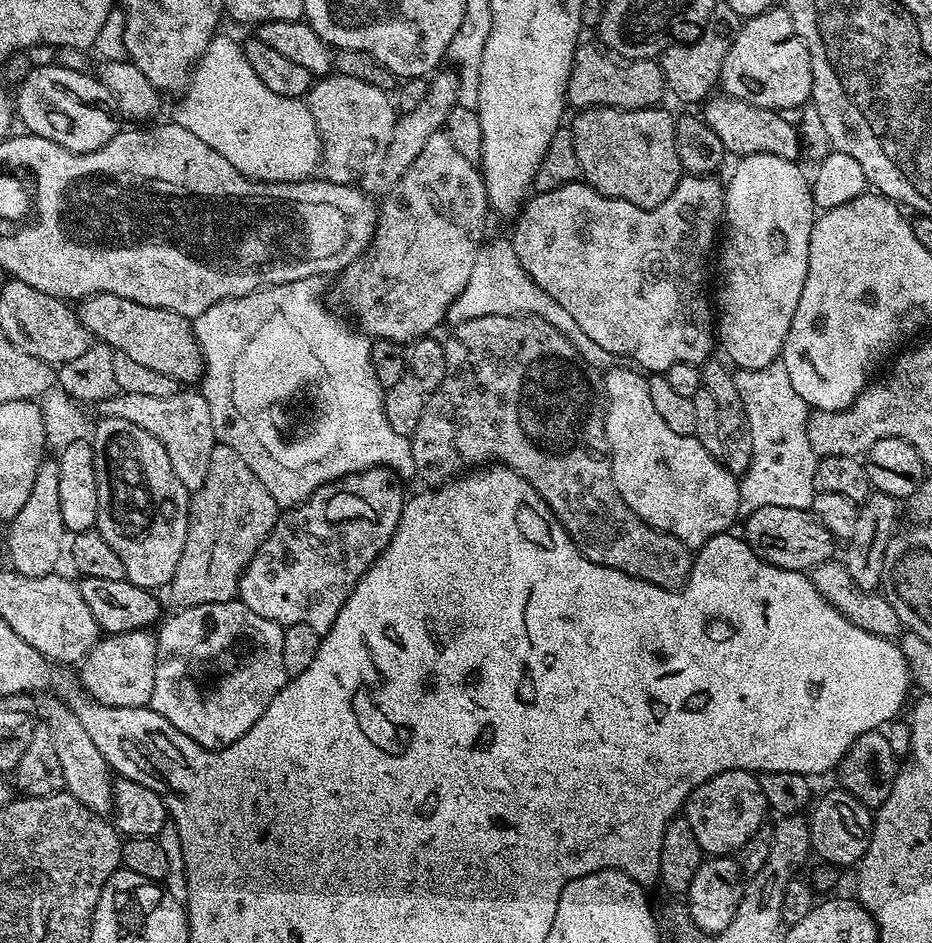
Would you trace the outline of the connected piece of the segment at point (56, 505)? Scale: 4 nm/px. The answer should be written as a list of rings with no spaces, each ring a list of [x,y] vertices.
[[[46,458],[42,461],[26,502],[22,502],[22,508],[18,510],[16,516],[7,521],[6,528],[8,528],[8,537],[5,538],[4,544],[8,547],[8,560],[12,563],[9,564],[11,571],[16,572],[17,575],[47,576],[53,571],[52,564],[59,565],[61,563],[60,543],[64,541],[66,529],[62,522],[60,503],[58,502],[58,459]]]

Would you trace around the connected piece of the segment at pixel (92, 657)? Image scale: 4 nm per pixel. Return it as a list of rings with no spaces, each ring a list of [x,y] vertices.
[[[151,631],[114,632],[96,641],[79,661],[83,691],[97,704],[115,708],[142,708],[152,699],[156,637]]]

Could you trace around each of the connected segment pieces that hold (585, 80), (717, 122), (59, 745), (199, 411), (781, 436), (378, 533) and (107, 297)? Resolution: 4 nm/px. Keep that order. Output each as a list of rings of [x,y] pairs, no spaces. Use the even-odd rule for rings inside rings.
[[[577,47],[576,55],[572,58],[572,73],[568,76],[566,100],[571,107],[573,104],[573,109],[583,110],[599,106],[648,110],[656,106],[660,100],[660,92],[662,93],[664,88],[664,77],[655,67],[650,66],[649,61],[621,62],[607,51],[596,48]]]
[[[713,95],[703,105],[702,119],[718,134],[725,153],[736,155],[736,158],[756,156],[759,152],[765,152],[771,156],[780,156],[783,160],[795,161],[796,151],[801,151],[801,138],[797,129],[788,120],[783,120],[779,111],[771,108],[759,108],[748,103],[747,99],[731,100],[731,95]]]
[[[52,692],[39,695],[35,703],[35,717],[45,729],[46,740],[58,762],[65,789],[82,805],[97,814],[107,813],[112,805],[112,772],[101,751],[98,750],[90,736],[78,721],[72,708]],[[40,699],[40,700],[39,700]]]
[[[180,390],[175,396],[154,398],[150,394],[117,394],[101,400],[98,411],[116,420],[133,424],[145,437],[156,441],[172,465],[173,473],[199,477],[205,467],[209,453],[217,443],[211,424],[211,410],[201,393],[196,390]]]
[[[777,360],[764,368],[741,369],[735,373],[734,379],[748,422],[752,452],[751,462],[738,482],[741,511],[747,514],[764,506],[782,506],[784,509],[804,511],[811,509],[815,497],[813,476],[818,457],[806,438],[805,426],[808,423],[810,409],[805,401],[794,393],[783,361]]]
[[[385,467],[350,473],[309,494],[297,506],[281,511],[270,534],[258,546],[240,574],[239,603],[277,626],[305,624],[323,634],[338,616],[349,591],[384,550],[385,538],[396,528],[402,507],[402,495]]]
[[[101,292],[79,301],[78,315],[82,326],[99,343],[126,354],[126,358],[134,358],[134,362],[147,366],[149,370],[158,370],[158,374],[166,374],[184,386],[195,385],[192,383],[201,379],[205,357],[189,317],[154,306],[142,306],[130,298],[118,298],[118,294]]]

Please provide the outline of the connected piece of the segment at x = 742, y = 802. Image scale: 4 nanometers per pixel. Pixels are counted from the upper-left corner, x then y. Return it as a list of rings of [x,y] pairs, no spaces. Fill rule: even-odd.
[[[723,772],[702,782],[688,795],[688,799],[684,801],[682,816],[688,829],[694,834],[701,853],[709,857],[727,856],[735,853],[735,848],[736,851],[743,849],[744,845],[759,833],[756,831],[759,830],[760,823],[764,820],[764,812],[766,813],[766,796],[762,790],[760,793],[760,788],[762,789],[761,781],[753,773]]]

